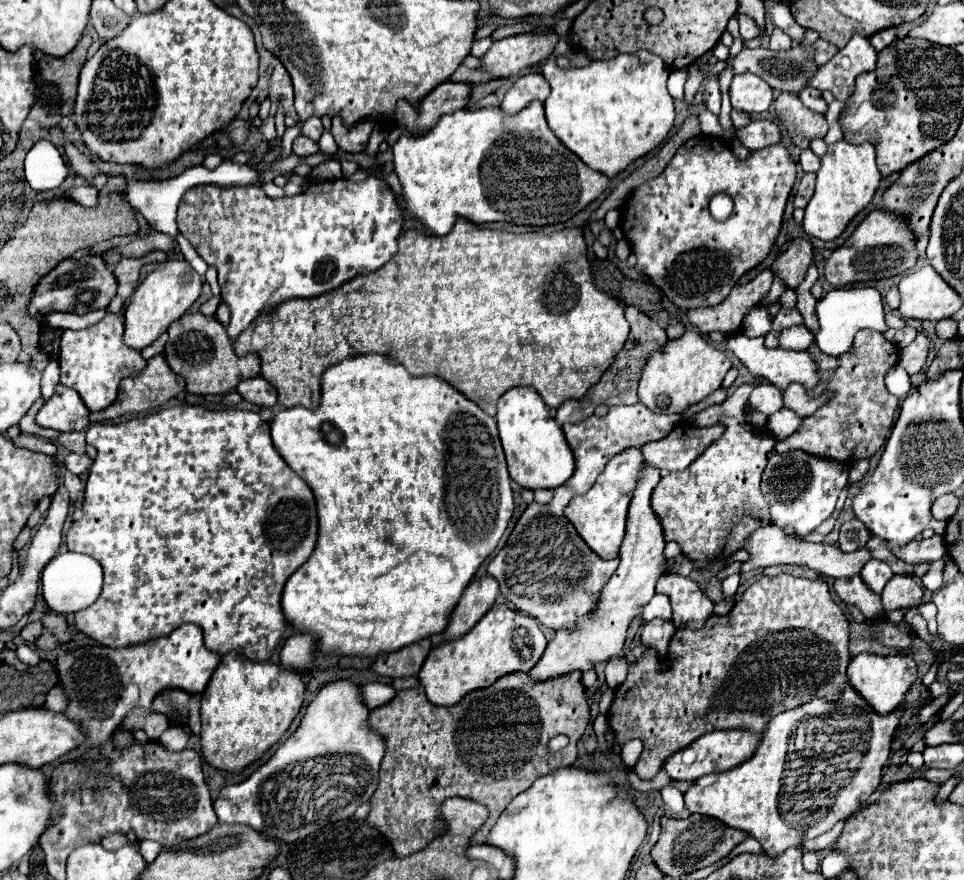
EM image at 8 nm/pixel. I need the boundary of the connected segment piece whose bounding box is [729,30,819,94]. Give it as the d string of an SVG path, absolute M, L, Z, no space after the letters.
M807 30L803 46L797 46L797 48L791 48L791 50L781 50L781 52L773 52L773 50L767 50L767 48L747 48L747 46L743 46L741 52L729 60L729 64L733 66L735 74L753 72L753 74L761 76L771 88L797 94L799 90L805 88L811 72L817 70L817 66L811 60L807 60L807 46L811 46L811 42L815 42L817 38L819 36L817 36L815 30Z

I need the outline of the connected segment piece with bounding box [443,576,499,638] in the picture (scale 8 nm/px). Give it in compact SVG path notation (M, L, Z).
M493 576L475 578L469 588L465 588L459 604L451 612L449 626L443 632L443 638L459 638L469 632L481 616L493 606L495 598L499 596L499 584Z

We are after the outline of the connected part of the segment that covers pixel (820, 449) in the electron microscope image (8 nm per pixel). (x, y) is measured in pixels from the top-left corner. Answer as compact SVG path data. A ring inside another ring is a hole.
M857 332L853 348L837 358L839 366L825 384L823 394L831 394L831 398L821 404L815 414L805 416L797 432L793 432L783 441L778 441L774 446L775 451L781 453L805 450L815 456L833 458L839 462L871 458L885 444L893 426L893 414L899 408L899 398L889 394L885 386L885 374L893 366L897 366L897 358L897 346L887 342L881 332Z

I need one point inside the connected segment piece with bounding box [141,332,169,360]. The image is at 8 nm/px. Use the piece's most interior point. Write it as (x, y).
(157, 347)

